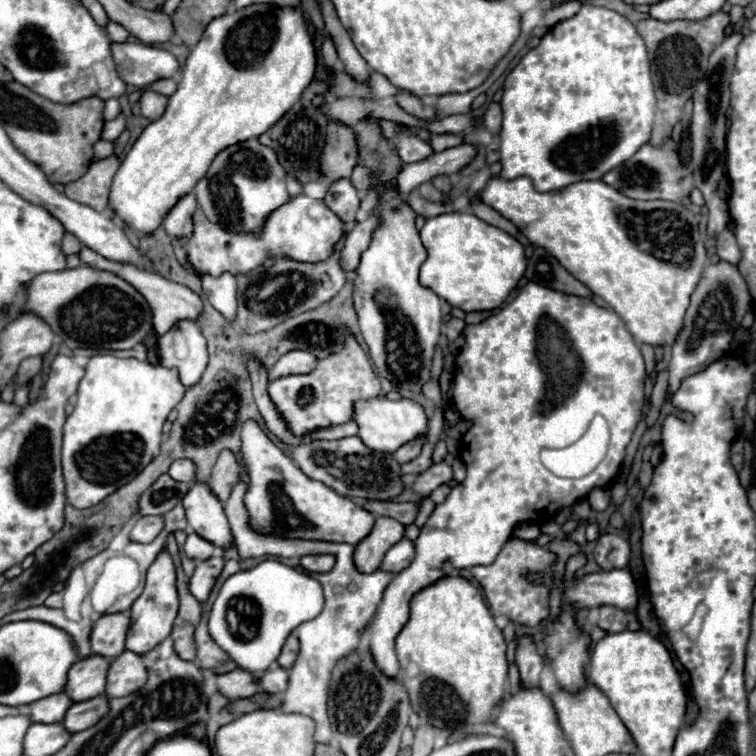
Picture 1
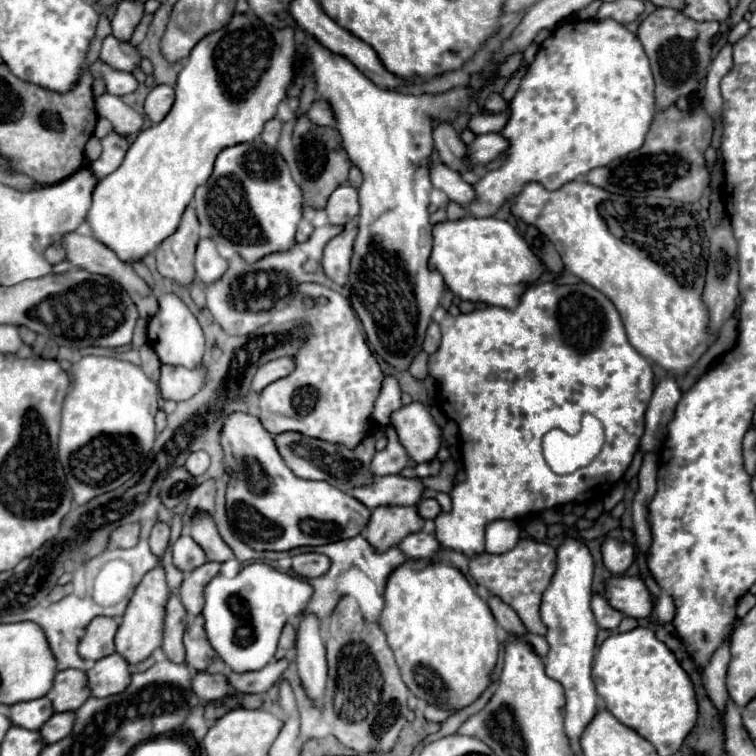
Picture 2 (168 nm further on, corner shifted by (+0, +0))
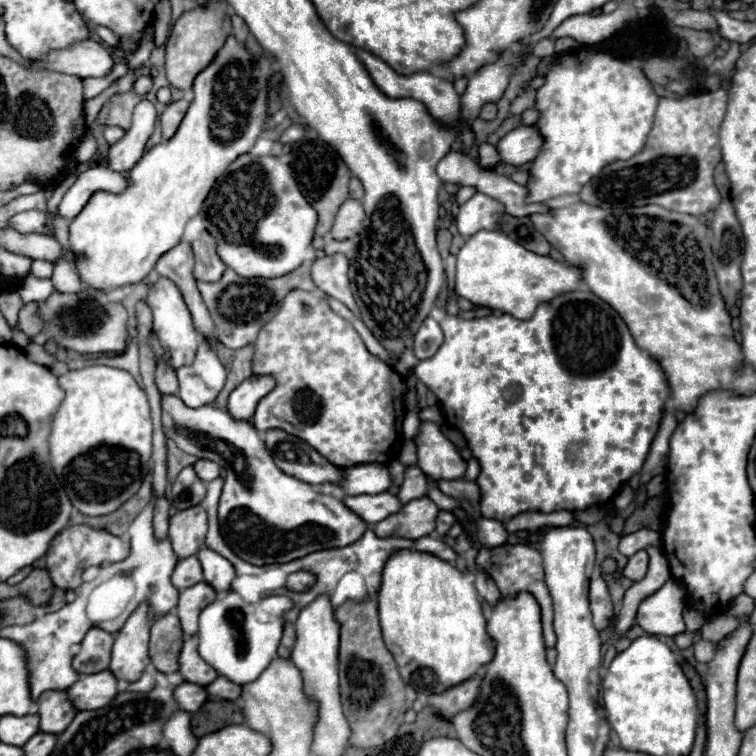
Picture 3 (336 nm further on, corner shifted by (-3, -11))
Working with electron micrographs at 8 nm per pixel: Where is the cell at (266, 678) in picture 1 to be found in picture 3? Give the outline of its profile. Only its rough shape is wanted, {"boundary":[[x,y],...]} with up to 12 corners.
{"boundary":[[219,676],[207,686],[209,700],[239,700],[241,686]]}

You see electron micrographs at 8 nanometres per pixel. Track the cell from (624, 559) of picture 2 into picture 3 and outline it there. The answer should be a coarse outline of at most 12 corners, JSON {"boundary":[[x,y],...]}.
{"boundary":[[639,550],[629,558],[623,576],[631,582],[647,572],[647,552]]}

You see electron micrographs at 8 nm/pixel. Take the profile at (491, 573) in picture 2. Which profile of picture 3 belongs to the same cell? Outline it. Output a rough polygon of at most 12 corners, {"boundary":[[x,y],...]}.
{"boundary":[[525,544],[481,548],[477,568],[501,596],[529,592],[553,648],[553,608],[543,558]]}

